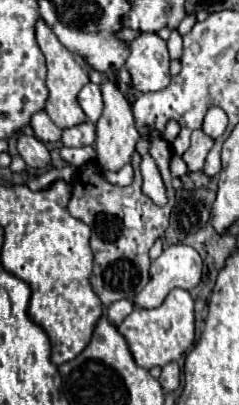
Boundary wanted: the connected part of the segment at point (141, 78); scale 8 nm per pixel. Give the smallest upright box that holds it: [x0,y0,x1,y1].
[125,32,169,92]

